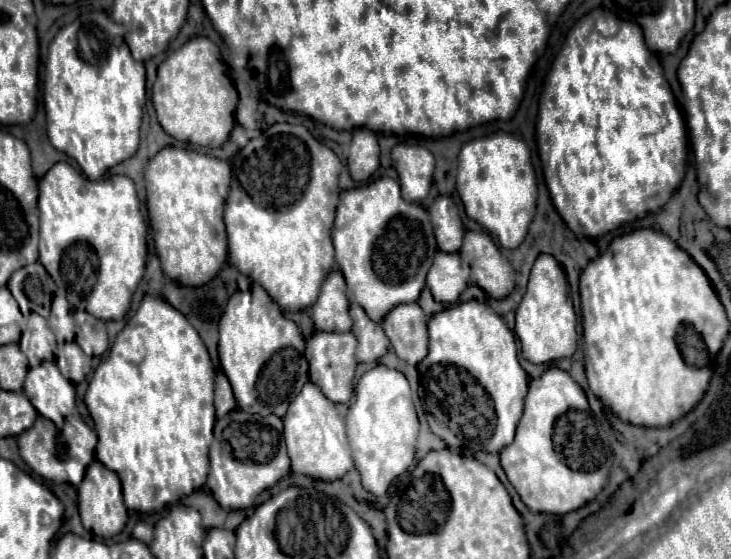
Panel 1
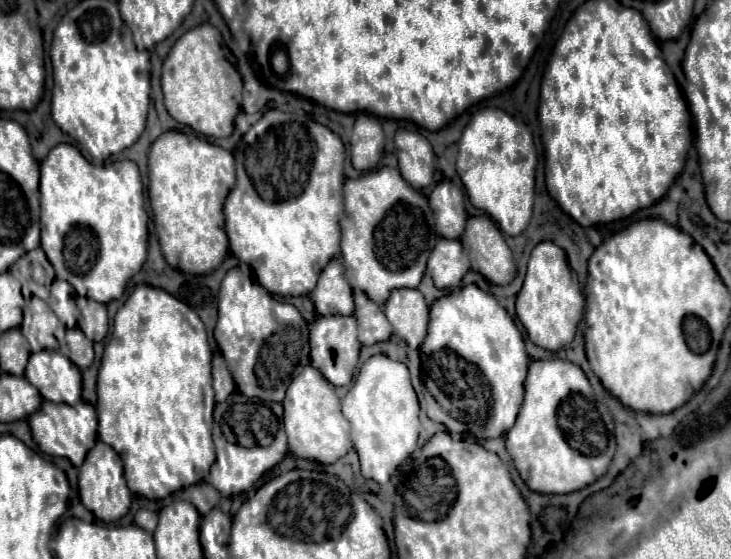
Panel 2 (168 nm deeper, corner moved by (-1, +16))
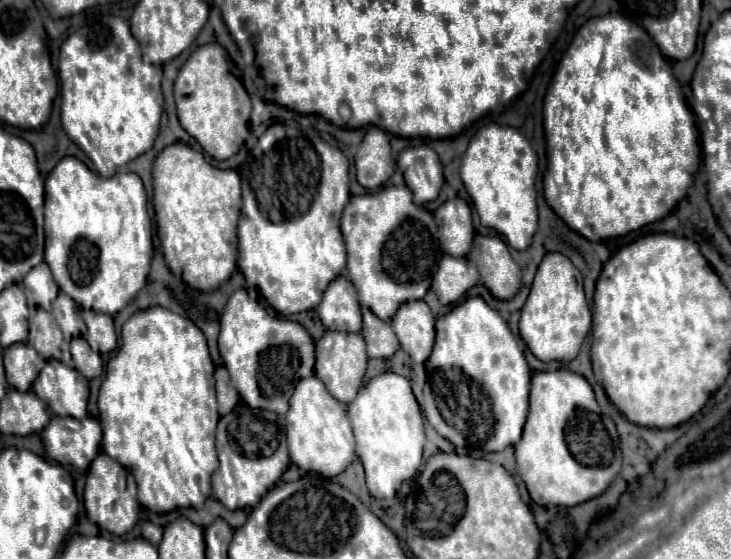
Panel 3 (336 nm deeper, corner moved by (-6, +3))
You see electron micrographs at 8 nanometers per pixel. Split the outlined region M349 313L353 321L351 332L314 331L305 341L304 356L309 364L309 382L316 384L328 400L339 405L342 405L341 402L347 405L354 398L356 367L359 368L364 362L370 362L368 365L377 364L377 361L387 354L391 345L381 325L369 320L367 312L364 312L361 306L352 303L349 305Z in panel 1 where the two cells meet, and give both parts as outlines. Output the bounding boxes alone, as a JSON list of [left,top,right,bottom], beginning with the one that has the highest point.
[[349,304,391,365],[304,331,360,404]]

